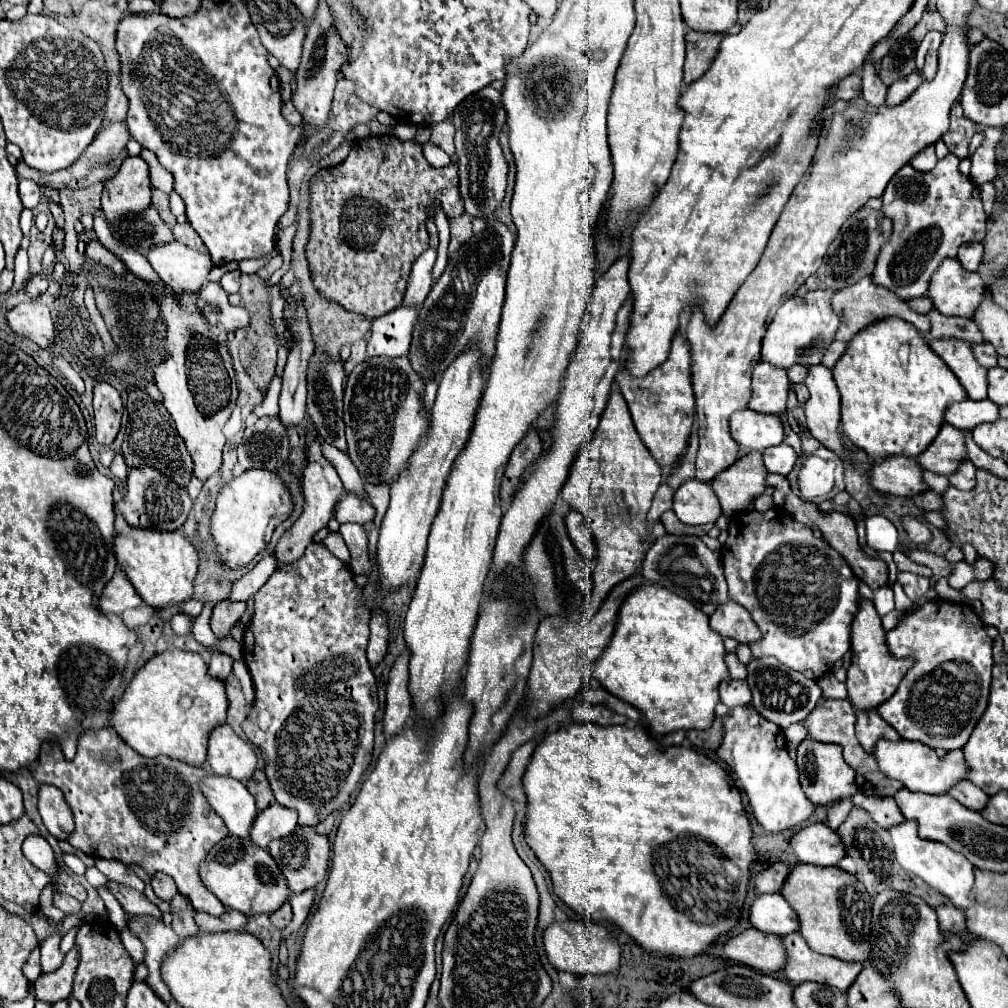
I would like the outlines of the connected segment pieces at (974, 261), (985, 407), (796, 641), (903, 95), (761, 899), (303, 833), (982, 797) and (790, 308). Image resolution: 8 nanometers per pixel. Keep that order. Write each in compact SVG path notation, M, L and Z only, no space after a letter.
M967 243L959 247L957 253L957 261L961 263L963 269L967 271L977 271L981 265L981 257L983 257L983 247L981 243Z
M965 399L961 403L949 405L945 411L945 421L963 431L971 431L981 423L993 423L997 419L999 419L999 407L989 399L983 401Z
M769 509L763 515L745 513L733 519L729 523L729 539L723 545L723 571L731 601L745 607L763 633L763 639L751 645L753 657L771 655L789 669L795 669L809 679L819 679L823 673L829 673L851 647L851 623L861 601L859 581L847 561L831 549L823 537L815 537L811 529L795 521L785 525L783 519L785 517L775 509Z
M911 73L899 81L895 81L889 89L887 89L887 97L885 97L885 103L889 107L897 107L899 103L903 103L919 85L923 83L923 77L919 73Z
M779 893L757 895L751 907L751 925L763 933L775 933L783 937L799 929L799 917Z
M297 825L293 833L287 837L275 839L269 843L269 853L281 867L285 879L289 881L289 887L293 893L301 893L303 889L313 889L319 881L325 879L327 867L329 867L329 839L327 835L319 835L315 827L309 825Z
M961 781L959 785L955 785L951 791L949 791L951 797L955 797L961 805L967 805L967 809L971 811L977 811L981 813L985 807L987 807L987 801L989 801L989 795L983 793L977 785L973 785L971 781Z
M835 289L825 291L809 291L805 297L787 299L775 313L767 333L763 337L763 361L789 369L795 363L801 365L819 365L823 353L835 341L835 333L839 329L839 315L833 313L831 295Z

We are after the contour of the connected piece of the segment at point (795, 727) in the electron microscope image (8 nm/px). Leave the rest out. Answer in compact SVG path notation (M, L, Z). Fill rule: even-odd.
M797 722L794 724L791 724L787 729L784 730L784 735L787 739L790 739L788 741L788 745L793 746L794 748L797 748L799 746L799 743L807 737L808 733L802 722Z

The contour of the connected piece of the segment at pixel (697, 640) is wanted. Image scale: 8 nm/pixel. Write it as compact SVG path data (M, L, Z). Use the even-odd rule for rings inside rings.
M643 585L625 597L615 633L597 663L591 665L591 675L611 695L639 709L653 735L667 735L679 729L709 729L715 719L715 705L719 703L719 685L731 679L725 663L723 637L709 627L709 617L687 599L655 585Z

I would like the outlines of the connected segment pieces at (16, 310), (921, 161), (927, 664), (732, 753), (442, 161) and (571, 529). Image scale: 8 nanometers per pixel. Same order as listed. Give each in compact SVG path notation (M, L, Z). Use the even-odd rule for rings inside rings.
M23 303L9 309L5 313L5 319L17 335L35 341L43 349L51 349L55 325L49 309L27 309L27 305Z
M929 145L929 147L925 147L921 153L917 153L915 157L913 157L913 161L911 161L911 167L913 169L919 169L919 171L931 171L933 167L935 167L935 163L937 163L937 157L935 157L935 147L933 145Z
M937 599L937 601L931 601L923 607L919 607L913 613L909 613L907 619L903 619L893 631L889 631L887 645L895 657L915 657L917 661L903 677L895 695L877 707L877 713L891 727L895 727L903 739L921 741L931 749L937 749L937 747L943 747L947 751L961 749L969 741L973 727L977 725L977 721L981 719L981 715L989 703L993 639L985 633L983 621L967 605Z
M747 707L731 709L731 715L723 719L723 725L725 737L717 749L717 757L737 773L759 825L769 833L783 833L785 829L793 829L807 821L817 807L811 805L801 791L797 765L787 753L783 731L759 713L751 713Z
M425 141L421 147L423 147L423 157L429 161L429 165L433 165L433 167L445 167L447 163L451 163L451 157L441 147L437 147L435 143Z
M571 509L569 515L565 517L567 523L567 533L571 537L571 543L579 549L585 561L591 561L595 557L595 539L591 535L591 529L583 521L583 515L577 509Z

